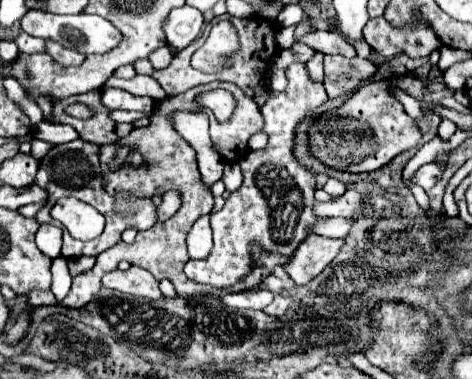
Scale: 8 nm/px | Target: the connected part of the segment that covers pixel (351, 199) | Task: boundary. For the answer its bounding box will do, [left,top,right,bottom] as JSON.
[316,189,366,217]

